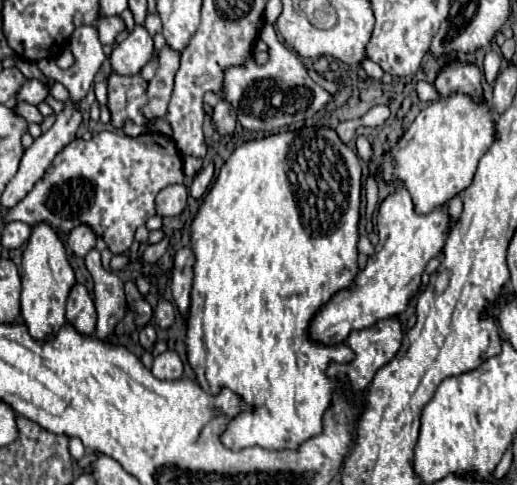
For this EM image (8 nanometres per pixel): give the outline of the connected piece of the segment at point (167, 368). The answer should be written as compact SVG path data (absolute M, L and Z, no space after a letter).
M167 350L155 358L151 372L159 380L179 380L183 374L183 362L175 352Z

